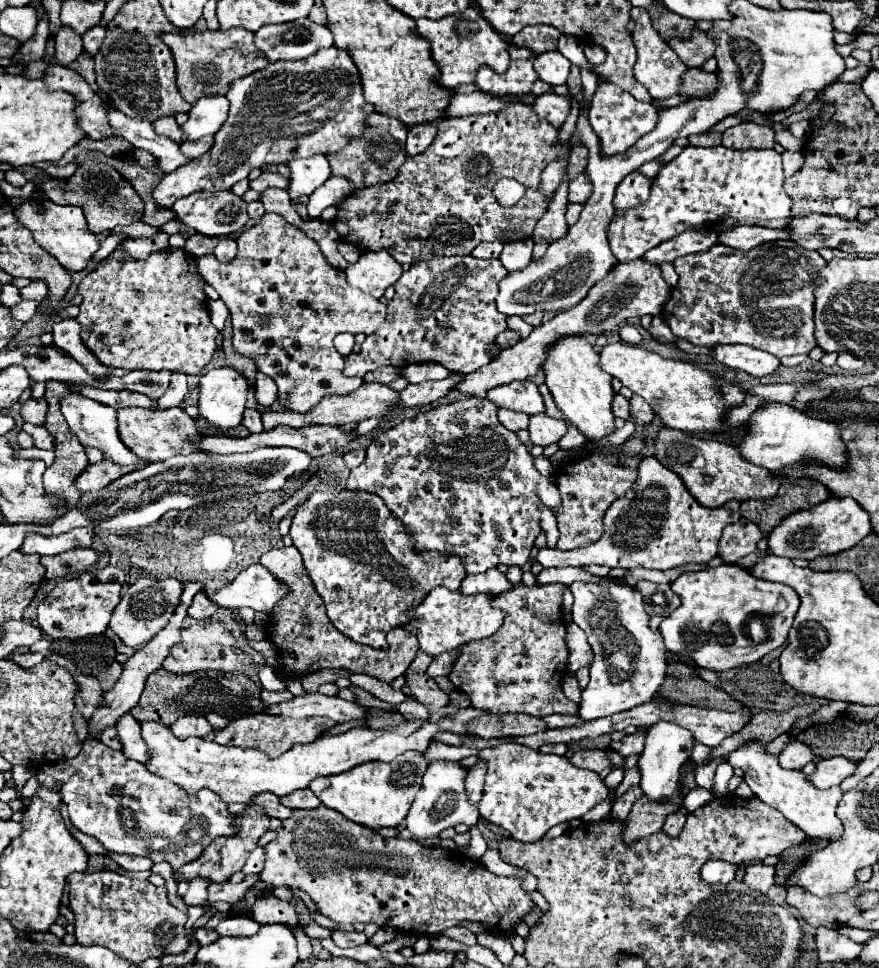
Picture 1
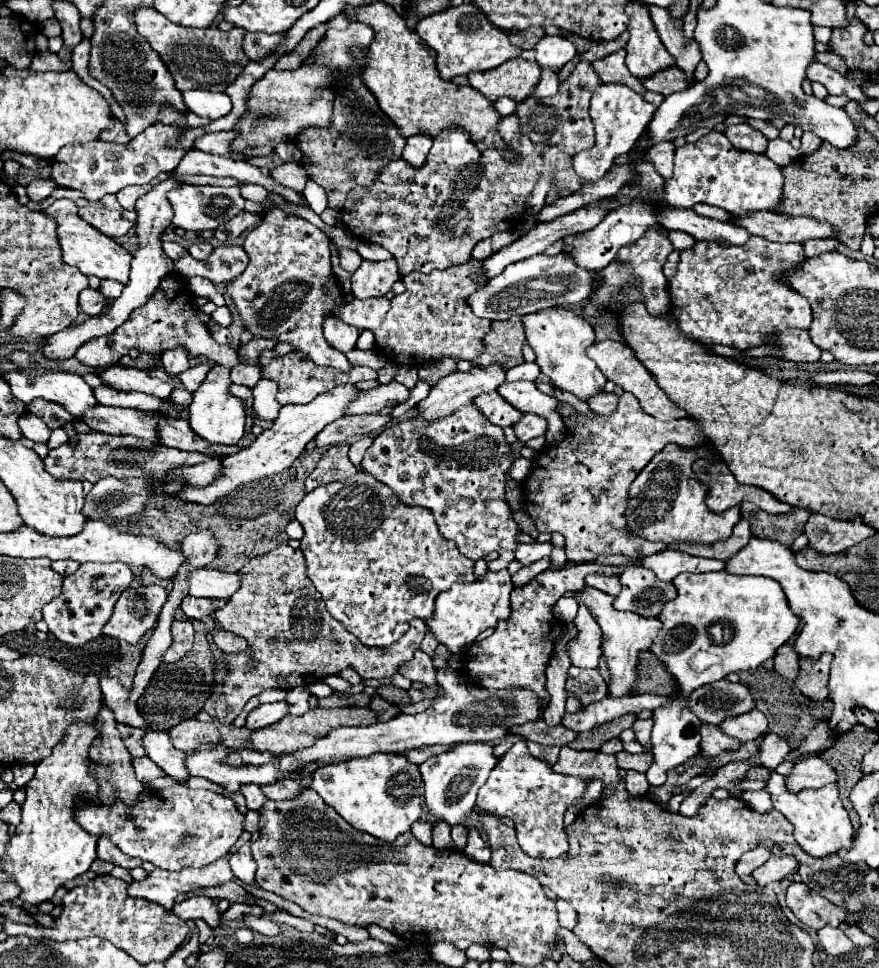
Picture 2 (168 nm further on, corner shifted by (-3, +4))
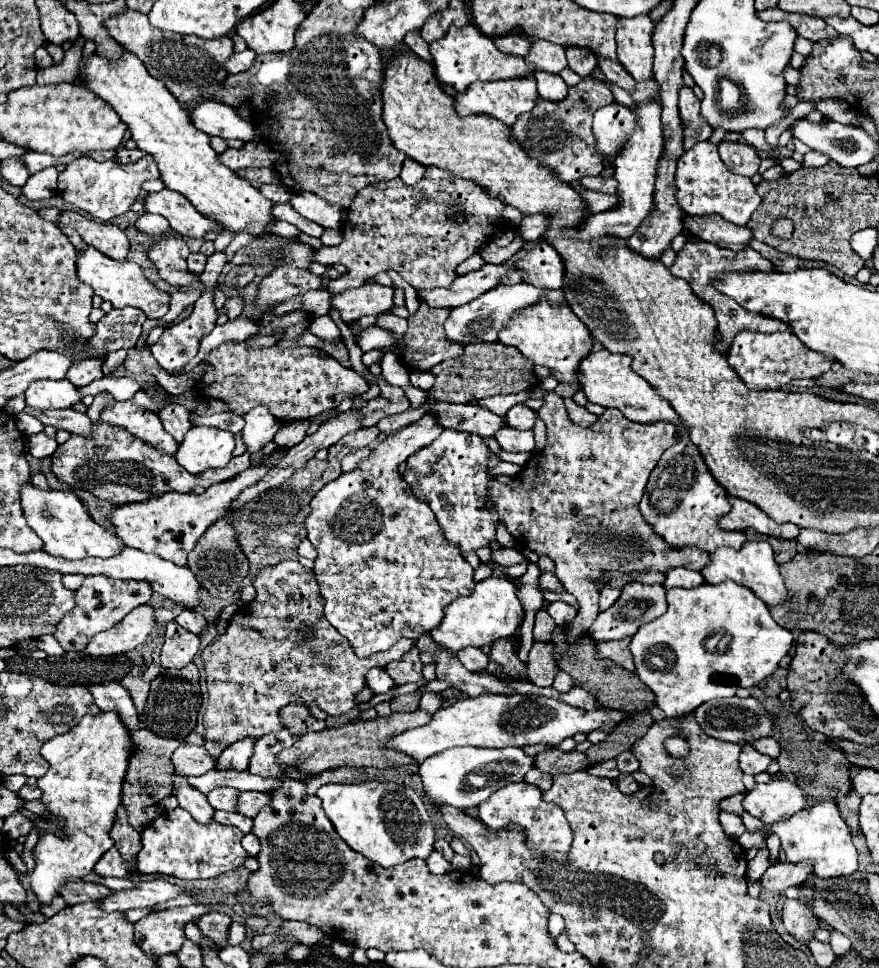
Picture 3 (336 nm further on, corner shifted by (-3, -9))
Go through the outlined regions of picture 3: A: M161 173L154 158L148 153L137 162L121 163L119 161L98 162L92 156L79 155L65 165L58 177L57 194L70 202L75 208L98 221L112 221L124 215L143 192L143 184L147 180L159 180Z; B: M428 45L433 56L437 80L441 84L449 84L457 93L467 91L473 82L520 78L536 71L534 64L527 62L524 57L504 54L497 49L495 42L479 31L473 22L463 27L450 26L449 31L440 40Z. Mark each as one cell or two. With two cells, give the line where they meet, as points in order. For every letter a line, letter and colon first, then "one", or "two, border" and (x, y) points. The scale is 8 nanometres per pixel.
A: one
B: one

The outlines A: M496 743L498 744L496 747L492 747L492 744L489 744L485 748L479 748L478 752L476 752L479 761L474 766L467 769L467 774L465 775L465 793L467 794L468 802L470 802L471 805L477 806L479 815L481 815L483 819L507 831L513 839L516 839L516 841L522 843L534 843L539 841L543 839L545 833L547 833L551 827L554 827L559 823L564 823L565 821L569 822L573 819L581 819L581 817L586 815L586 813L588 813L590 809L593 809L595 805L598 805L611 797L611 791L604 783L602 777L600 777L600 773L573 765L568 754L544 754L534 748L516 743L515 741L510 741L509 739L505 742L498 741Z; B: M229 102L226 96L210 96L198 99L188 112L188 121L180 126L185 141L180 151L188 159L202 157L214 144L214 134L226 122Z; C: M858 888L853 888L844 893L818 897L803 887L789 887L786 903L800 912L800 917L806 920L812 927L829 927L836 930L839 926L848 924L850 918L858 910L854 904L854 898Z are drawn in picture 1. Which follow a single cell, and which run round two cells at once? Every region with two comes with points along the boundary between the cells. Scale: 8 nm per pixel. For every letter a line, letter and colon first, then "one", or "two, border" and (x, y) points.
A: two, border (479, 761), (484, 764), (486, 769), (482, 782), (481, 798), (477, 805)
B: two, border (212, 135), (207, 134), (196, 140), (185, 140)
C: one

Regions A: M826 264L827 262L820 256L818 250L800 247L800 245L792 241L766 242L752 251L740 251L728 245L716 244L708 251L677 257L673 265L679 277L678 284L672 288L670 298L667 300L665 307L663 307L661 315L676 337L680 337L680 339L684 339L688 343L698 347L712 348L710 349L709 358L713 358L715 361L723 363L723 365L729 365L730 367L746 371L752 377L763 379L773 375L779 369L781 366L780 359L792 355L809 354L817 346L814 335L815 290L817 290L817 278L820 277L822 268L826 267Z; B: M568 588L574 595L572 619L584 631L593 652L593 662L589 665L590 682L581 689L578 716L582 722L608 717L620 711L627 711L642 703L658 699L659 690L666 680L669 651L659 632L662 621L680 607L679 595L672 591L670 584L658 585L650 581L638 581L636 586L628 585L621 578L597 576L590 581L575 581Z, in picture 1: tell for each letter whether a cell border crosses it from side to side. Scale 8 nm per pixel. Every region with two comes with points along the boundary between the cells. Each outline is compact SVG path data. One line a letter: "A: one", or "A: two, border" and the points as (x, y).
A: two, border (710, 347), (714, 344), (750, 344), (770, 352), (779, 359)
B: two, border (635, 586), (641, 594), (643, 607), (648, 615), (648, 625), (653, 630), (658, 631)

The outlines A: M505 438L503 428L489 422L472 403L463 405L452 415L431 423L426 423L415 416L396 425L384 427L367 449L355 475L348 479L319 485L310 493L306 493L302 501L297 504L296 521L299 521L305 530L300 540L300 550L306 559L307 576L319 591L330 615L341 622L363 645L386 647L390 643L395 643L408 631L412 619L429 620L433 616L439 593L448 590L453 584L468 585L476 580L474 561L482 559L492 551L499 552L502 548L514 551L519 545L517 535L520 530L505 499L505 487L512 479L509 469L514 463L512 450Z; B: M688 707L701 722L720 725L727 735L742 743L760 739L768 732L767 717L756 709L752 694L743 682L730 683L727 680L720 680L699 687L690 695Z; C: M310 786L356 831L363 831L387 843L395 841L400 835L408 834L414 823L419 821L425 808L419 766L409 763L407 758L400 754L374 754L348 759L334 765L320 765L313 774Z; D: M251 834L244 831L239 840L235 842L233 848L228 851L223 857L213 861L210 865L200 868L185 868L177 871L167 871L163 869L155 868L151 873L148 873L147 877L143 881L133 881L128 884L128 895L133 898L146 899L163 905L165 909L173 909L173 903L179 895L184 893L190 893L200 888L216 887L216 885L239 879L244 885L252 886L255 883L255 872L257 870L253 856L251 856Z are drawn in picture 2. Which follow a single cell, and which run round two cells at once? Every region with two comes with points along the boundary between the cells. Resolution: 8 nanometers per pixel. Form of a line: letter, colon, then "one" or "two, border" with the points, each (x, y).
A: two, border (359, 468), (384, 482), (403, 501), (426, 507), (432, 514), (437, 529), (473, 562)
B: two, border (755, 708), (746, 713), (738, 714), (735, 717), (729, 717), (720, 725)
C: one
D: two, border (249, 840), (233, 852), (227, 861), (235, 878)

